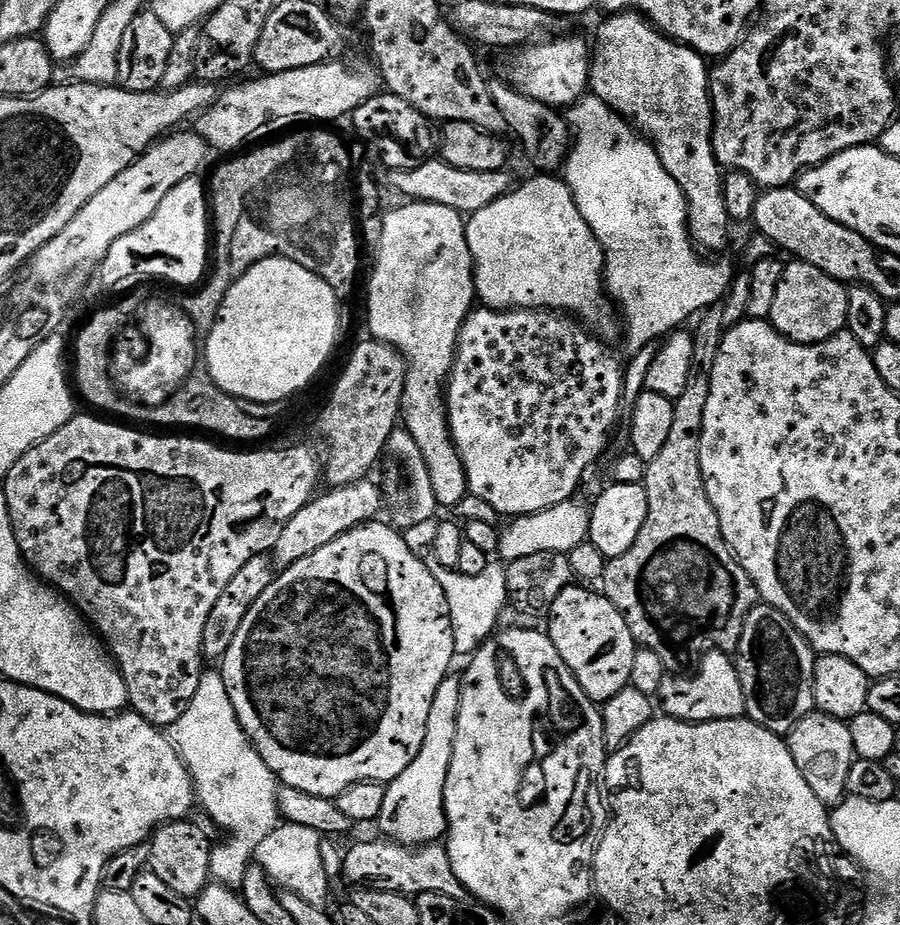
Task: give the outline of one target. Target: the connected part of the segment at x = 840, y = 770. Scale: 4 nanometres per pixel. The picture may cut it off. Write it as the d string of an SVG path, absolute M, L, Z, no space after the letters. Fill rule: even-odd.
M814 710L798 726L788 731L786 743L794 763L798 765L798 771L810 790L825 806L835 806L845 799L848 787L846 778L850 778L850 766L857 759L854 750L854 738L850 738L847 720L839 720L825 712Z

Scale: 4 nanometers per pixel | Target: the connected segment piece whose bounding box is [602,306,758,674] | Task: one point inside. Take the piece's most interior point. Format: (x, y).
(683, 593)

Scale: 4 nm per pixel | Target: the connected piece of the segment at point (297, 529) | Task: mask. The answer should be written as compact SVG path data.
M371 479L359 480L345 488L332 488L328 493L317 495L290 522L286 522L286 530L282 530L282 538L278 538L274 549L274 560L281 569L289 568L294 562L314 554L314 550L322 550L326 542L334 542L342 534L354 530L360 524L377 519L380 512L380 488L372 484Z

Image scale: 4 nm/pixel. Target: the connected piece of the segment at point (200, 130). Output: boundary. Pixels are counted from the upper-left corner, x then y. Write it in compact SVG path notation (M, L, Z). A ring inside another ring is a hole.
M325 62L322 64L315 64L314 66L302 66L302 70L286 70L285 72L269 72L267 74L261 75L259 78L261 80L248 80L245 84L237 83L235 86L237 88L232 88L229 92L221 91L219 95L217 95L216 100L208 109L199 116L195 117L194 120L194 130L200 135L201 138L205 142L207 142L209 149L215 150L216 148L220 152L228 152L224 154L232 154L237 150L243 149L246 145L246 137L248 137L248 133L255 131L256 128L260 127L260 124L264 124L266 122L271 122L275 119L286 119L289 121L295 121L295 116L309 116L312 120L336 120L339 116L347 117L349 114L356 111L356 107L362 102L366 102L369 100L371 96L377 95L381 91L382 81L380 78L380 73L377 71L375 67L369 66L369 68L360 68L355 72L352 68L347 68L344 64L336 64L337 62Z

